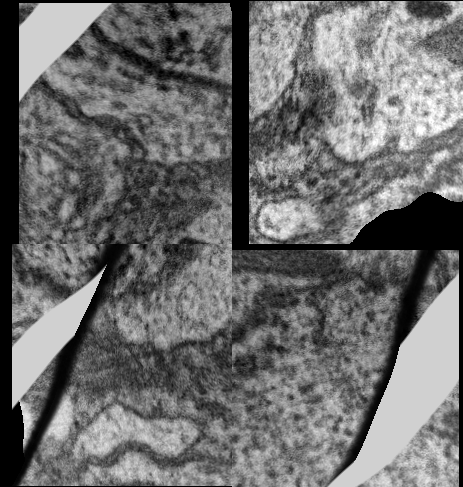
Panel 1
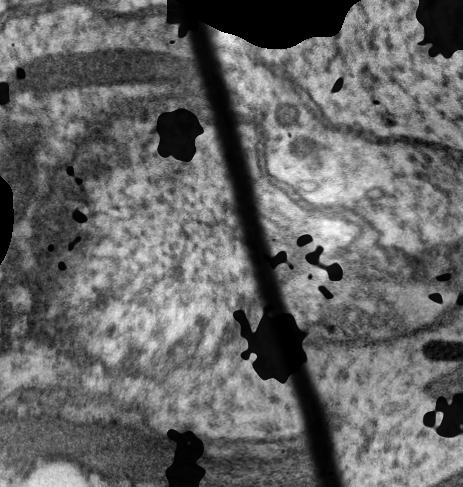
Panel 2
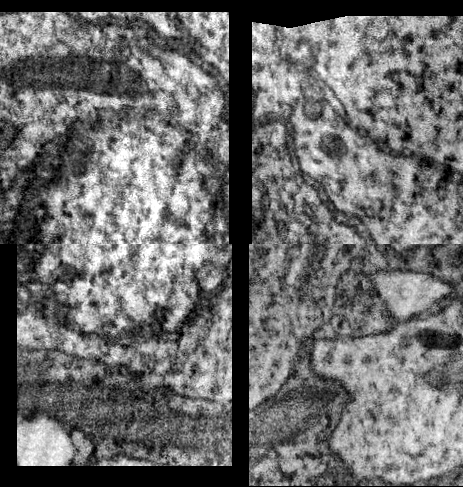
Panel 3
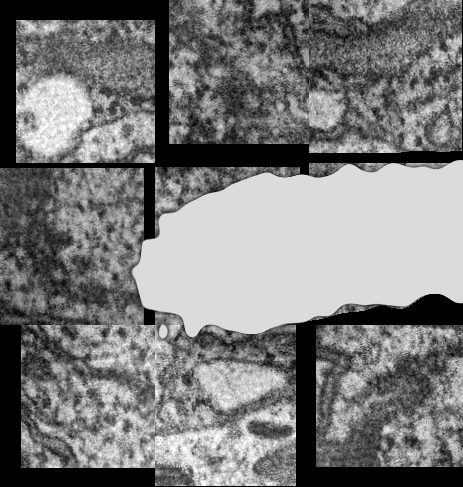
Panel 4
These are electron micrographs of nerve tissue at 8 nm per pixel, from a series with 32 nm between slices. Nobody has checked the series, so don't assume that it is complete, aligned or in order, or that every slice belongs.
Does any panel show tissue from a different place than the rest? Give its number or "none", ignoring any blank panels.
none

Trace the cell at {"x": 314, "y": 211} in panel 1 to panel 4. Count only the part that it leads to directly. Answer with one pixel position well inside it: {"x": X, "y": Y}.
{"x": 440, "y": 134}

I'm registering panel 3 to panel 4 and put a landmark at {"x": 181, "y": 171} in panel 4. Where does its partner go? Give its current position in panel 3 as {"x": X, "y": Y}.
{"x": 176, "y": 243}

